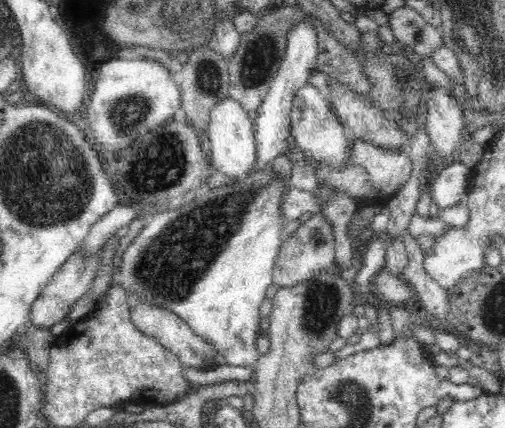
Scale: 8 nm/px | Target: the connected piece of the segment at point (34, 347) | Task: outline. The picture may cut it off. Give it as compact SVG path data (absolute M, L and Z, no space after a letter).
M34 324L29 325L23 335L25 349L38 373L46 373L49 364L49 355L56 336L52 334L50 328L38 328Z

